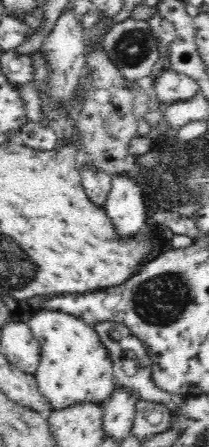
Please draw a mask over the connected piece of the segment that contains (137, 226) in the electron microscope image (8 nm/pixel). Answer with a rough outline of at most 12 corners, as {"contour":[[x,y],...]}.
{"contour":[[128,173],[111,181],[104,209],[122,239],[146,220],[140,188]]}

